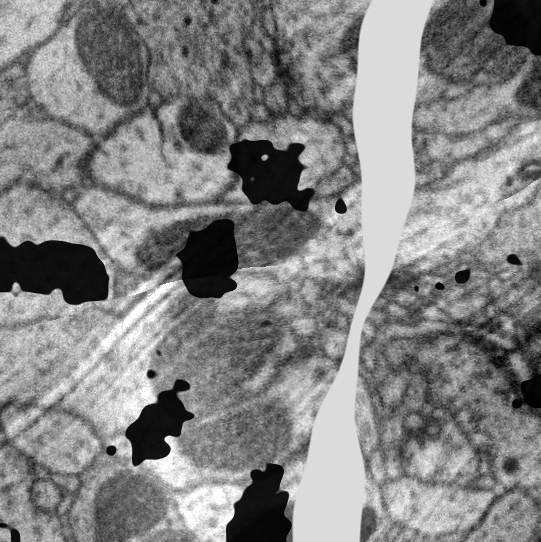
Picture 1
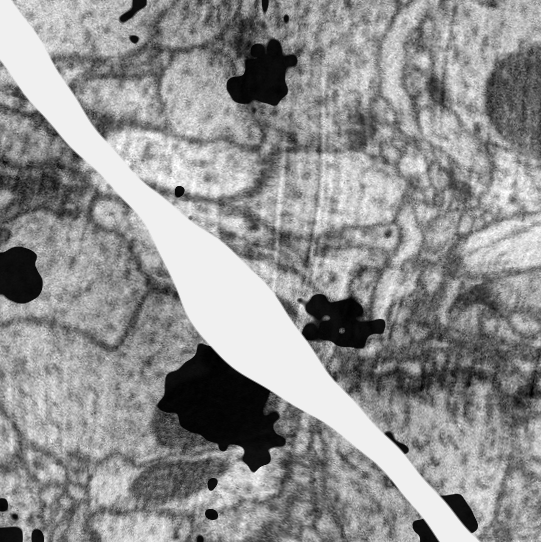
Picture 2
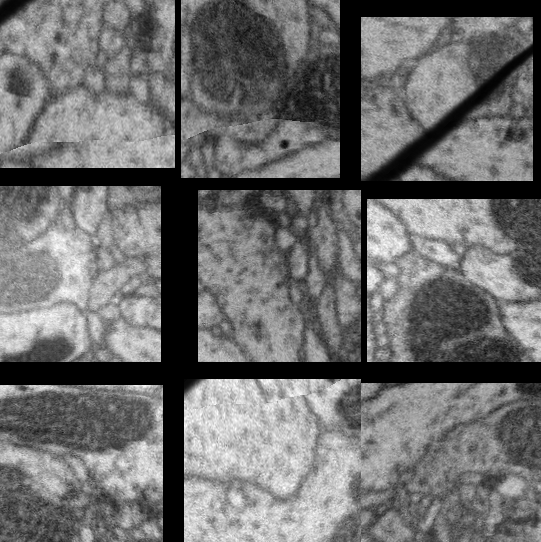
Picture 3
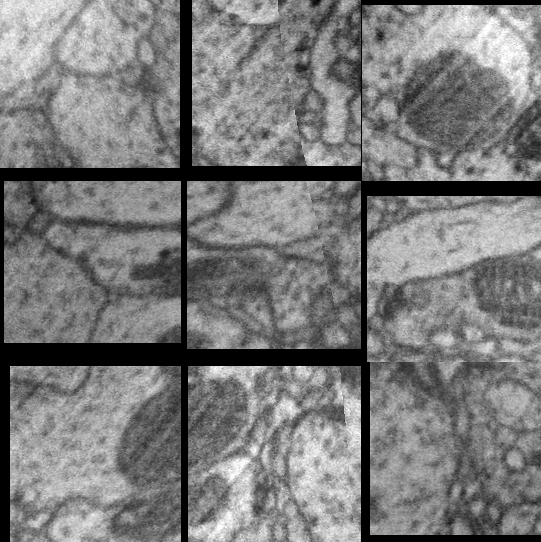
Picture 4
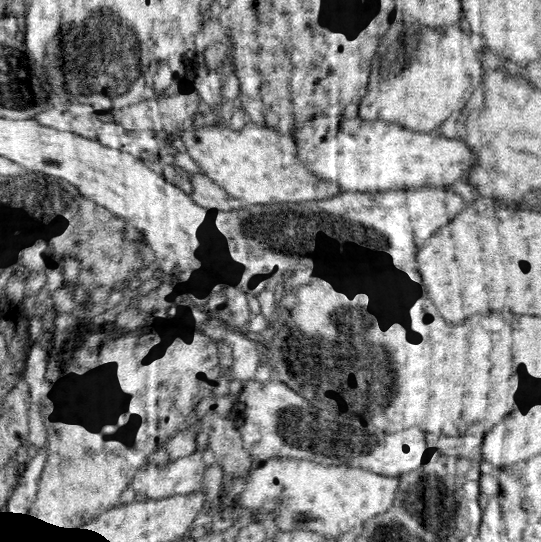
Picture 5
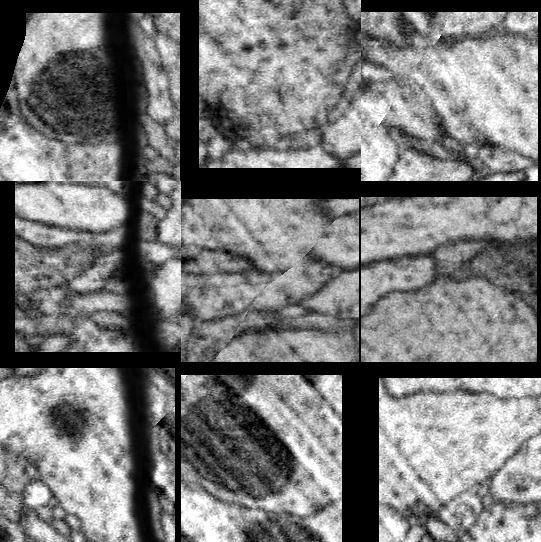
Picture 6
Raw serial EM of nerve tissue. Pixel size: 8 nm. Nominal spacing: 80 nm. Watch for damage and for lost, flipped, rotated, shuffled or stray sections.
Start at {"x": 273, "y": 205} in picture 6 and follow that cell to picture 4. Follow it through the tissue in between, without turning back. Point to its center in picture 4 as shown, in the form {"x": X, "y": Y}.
{"x": 288, "y": 208}

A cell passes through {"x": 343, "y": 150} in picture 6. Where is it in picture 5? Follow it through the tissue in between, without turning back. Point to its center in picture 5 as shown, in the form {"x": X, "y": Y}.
{"x": 418, "y": 76}

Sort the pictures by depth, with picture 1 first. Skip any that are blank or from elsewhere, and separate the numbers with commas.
1, 3, 5, 4, 2, 6

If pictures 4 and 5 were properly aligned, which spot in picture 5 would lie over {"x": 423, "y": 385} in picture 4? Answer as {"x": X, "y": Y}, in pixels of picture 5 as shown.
{"x": 66, "y": 349}

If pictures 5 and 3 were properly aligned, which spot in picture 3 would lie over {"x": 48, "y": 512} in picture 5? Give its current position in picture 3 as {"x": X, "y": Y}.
{"x": 287, "y": 357}

